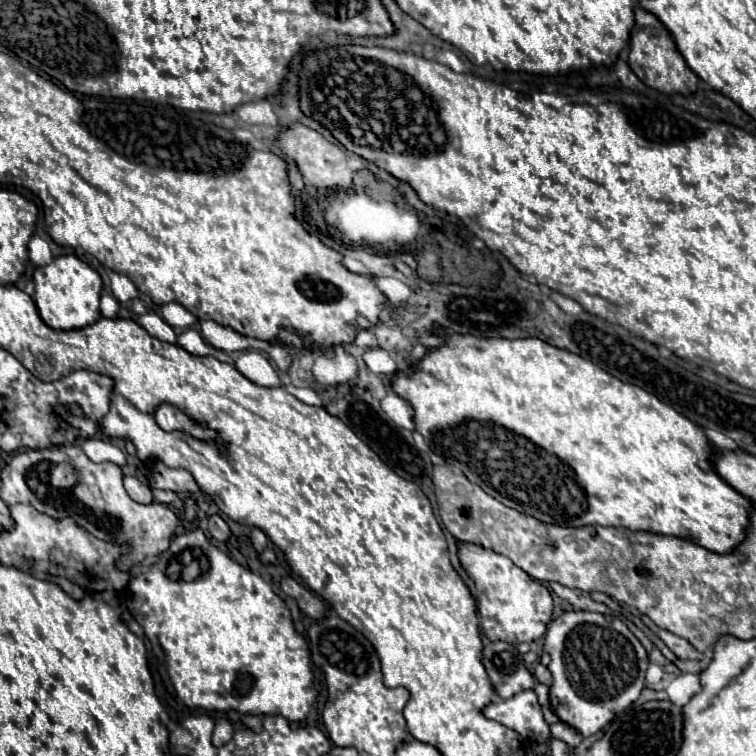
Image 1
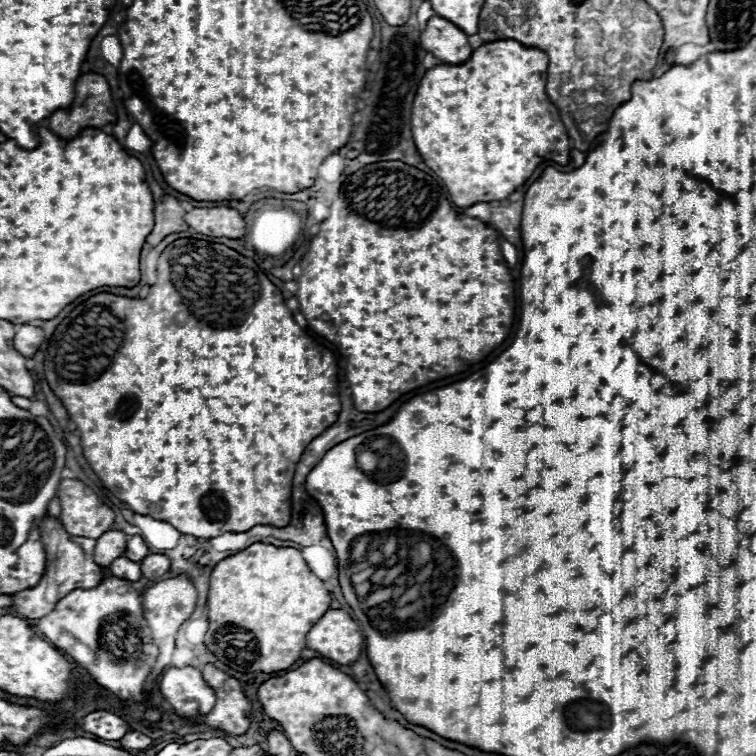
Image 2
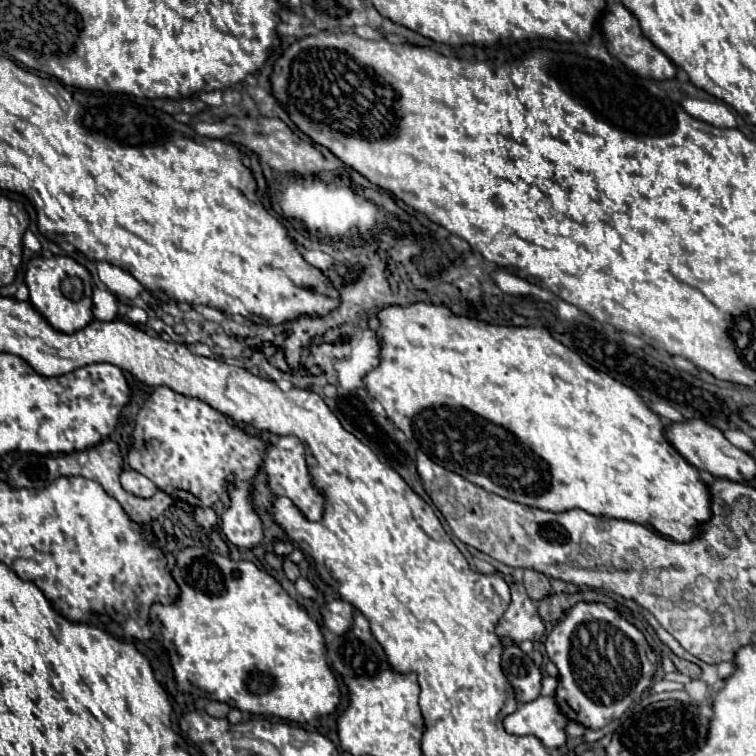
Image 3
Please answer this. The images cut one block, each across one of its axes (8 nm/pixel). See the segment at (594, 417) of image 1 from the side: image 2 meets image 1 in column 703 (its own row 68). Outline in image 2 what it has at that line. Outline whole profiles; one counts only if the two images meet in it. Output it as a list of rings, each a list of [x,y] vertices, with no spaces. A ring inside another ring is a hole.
[[[508,38],[484,42],[480,48],[474,48],[470,58],[466,62],[462,62],[462,64],[438,64],[438,66],[426,70],[424,78],[418,84],[414,102],[412,102],[412,114],[410,114],[412,138],[414,138],[416,150],[420,152],[424,164],[446,184],[450,200],[456,206],[466,208],[466,206],[470,206],[474,202],[492,202],[492,200],[508,198],[508,194],[512,194],[516,188],[520,188],[532,176],[532,172],[536,170],[536,166],[540,162],[552,160],[552,162],[556,162],[560,166],[568,164],[568,160],[570,160],[570,156],[568,156],[570,154],[570,140],[568,140],[566,128],[564,128],[564,124],[560,120],[558,108],[550,102],[550,98],[546,94],[546,70],[548,70],[548,56],[542,50],[528,48],[528,46],[524,46],[524,44],[516,42],[516,40],[508,40]]]

